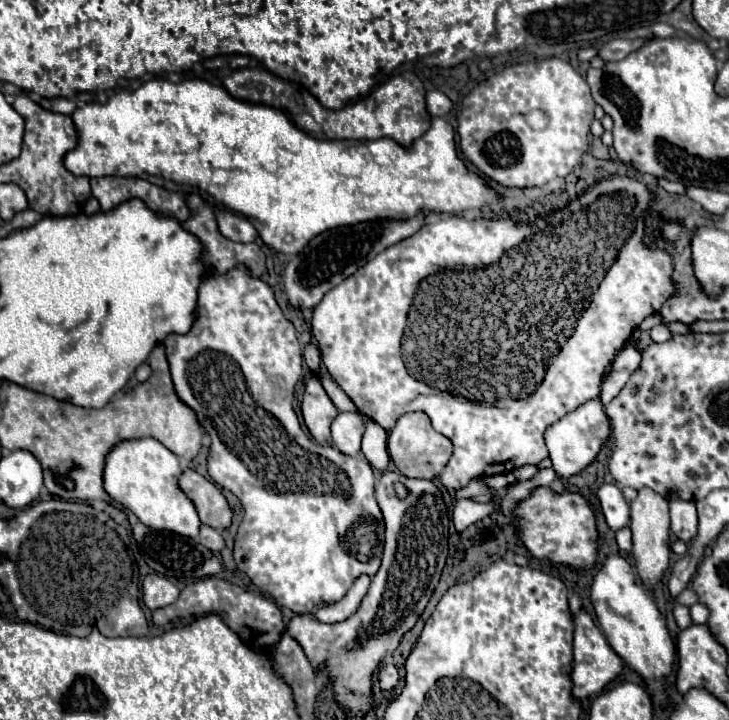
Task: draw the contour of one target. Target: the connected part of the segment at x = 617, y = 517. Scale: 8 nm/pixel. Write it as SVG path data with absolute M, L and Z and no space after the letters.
M609 483L601 485L597 497L601 501L601 509L607 519L607 525L613 531L619 531L629 525L629 503L625 501L625 497L617 485L609 485Z

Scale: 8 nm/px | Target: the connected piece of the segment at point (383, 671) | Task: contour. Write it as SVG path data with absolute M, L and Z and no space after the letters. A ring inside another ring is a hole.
M383 661L381 667L379 667L379 687L383 691L389 691L389 689L395 689L395 685L399 683L399 671L393 663L389 661Z

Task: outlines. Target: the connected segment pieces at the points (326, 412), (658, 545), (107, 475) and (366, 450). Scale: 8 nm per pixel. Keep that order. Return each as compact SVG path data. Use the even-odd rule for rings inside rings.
M311 377L307 381L303 403L301 403L301 411L303 411L303 419L305 419L305 425L307 425L309 433L319 443L325 443L331 437L331 431L329 431L331 421L335 419L335 415L339 411L331 403L327 393L323 391L323 387L321 387L317 377Z
M649 487L639 489L639 495L635 501L631 501L631 525L633 531L633 557L635 567L641 577L641 581L649 581L651 585L657 583L663 573L669 567L669 507L667 499L663 499L659 493L651 491Z
M125 439L113 445L105 457L103 487L111 499L133 511L143 525L155 531L173 531L185 537L197 537L201 521L195 511L195 505L177 487L179 475L179 459L157 439Z
M367 421L367 429L363 435L363 447L361 447L363 455L367 457L367 461L385 471L387 463L389 463L389 453L387 453L387 431L383 427L379 427L373 421Z

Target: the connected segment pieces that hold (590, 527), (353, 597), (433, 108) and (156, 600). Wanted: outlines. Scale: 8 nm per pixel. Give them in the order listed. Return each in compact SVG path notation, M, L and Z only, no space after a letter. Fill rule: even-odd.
M539 487L527 501L521 501L515 515L519 515L519 535L533 557L551 559L555 563L583 569L595 565L597 557L597 529L595 515L589 503L577 493L555 495L549 487Z
M367 575L359 577L359 579L353 583L353 587L349 589L349 593L347 593L339 603L319 607L319 609L315 611L315 619L319 619L321 623L339 623L339 621L343 621L343 619L349 619L349 617L357 611L363 595L367 593L367 587L369 587L369 577L367 577Z
M429 91L425 101L427 101L427 111L431 113L431 117L445 117L451 111L451 101L441 91Z
M151 573L143 579L141 585L143 591L143 603L153 611L159 607L167 607L171 603L175 603L175 599L179 597L179 589L165 577Z

